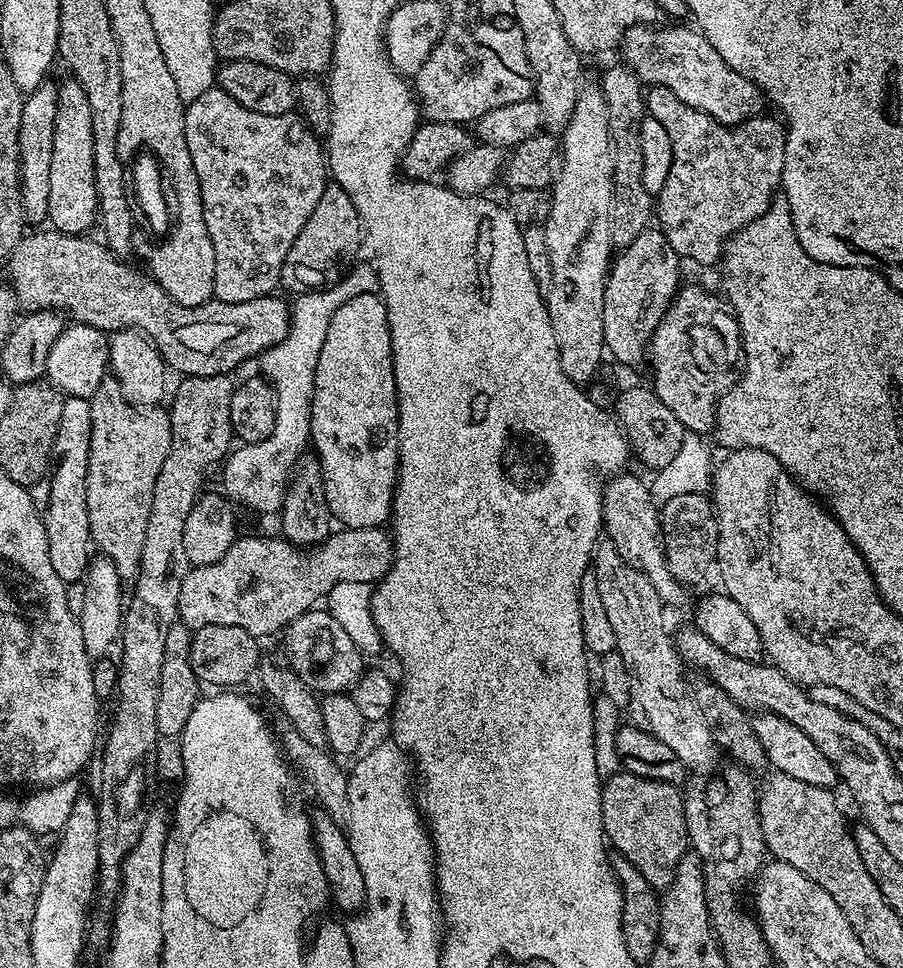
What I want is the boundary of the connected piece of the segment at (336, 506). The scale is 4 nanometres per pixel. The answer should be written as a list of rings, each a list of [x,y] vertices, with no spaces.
[[[376,292],[358,294],[358,298],[350,298],[342,306],[338,306],[334,318],[330,318],[330,326],[326,329],[326,343],[322,346],[322,354],[318,354],[318,370],[314,374],[314,394],[312,395],[312,434],[310,437],[314,455],[320,462],[321,474],[324,477],[325,502],[331,515],[345,528],[379,528],[389,523],[392,515],[392,498],[396,494],[396,477],[400,471],[400,407],[396,401],[396,375],[392,361],[392,335],[388,311],[383,299]]]

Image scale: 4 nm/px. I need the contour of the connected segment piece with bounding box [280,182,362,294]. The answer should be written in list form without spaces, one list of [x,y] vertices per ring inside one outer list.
[[[330,182],[322,190],[318,206],[314,206],[314,214],[310,214],[310,218],[306,218],[306,226],[298,230],[298,238],[294,238],[290,254],[286,254],[286,262],[280,271],[280,284],[288,287],[292,294],[303,294],[336,283],[345,267],[344,260],[350,259],[359,250],[360,240],[360,215],[354,202],[350,202],[350,194],[346,194],[342,186]]]

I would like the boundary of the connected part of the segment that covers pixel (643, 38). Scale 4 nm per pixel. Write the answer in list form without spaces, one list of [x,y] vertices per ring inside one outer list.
[[[630,27],[618,45],[623,65],[639,78],[641,85],[670,90],[684,105],[706,113],[724,127],[735,127],[763,111],[761,90],[737,71],[730,70],[699,31],[691,27],[664,27]]]

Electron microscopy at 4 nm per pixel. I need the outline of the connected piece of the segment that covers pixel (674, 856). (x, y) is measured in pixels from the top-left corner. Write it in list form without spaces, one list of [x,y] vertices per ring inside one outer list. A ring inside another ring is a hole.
[[[621,770],[607,777],[600,789],[602,822],[607,843],[636,867],[650,887],[663,890],[674,878],[678,862],[689,851],[688,827],[681,789],[666,782]]]

